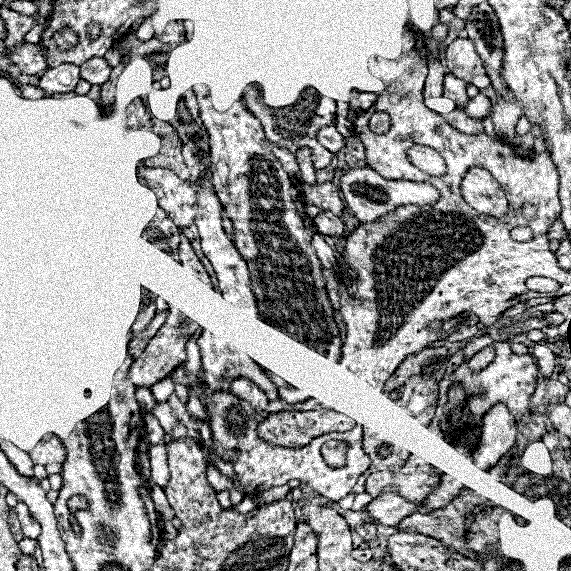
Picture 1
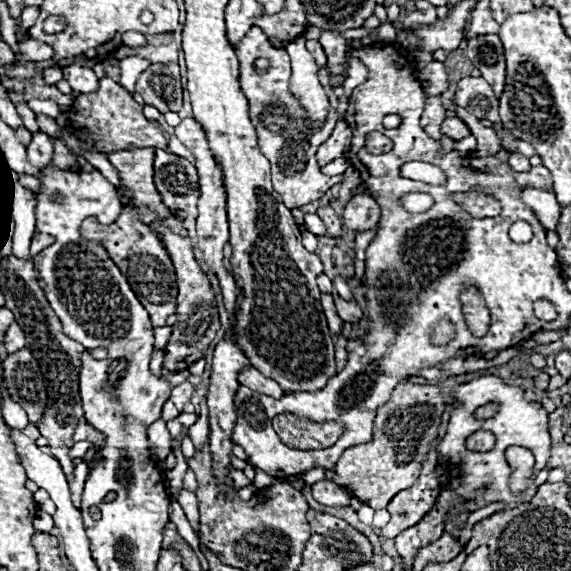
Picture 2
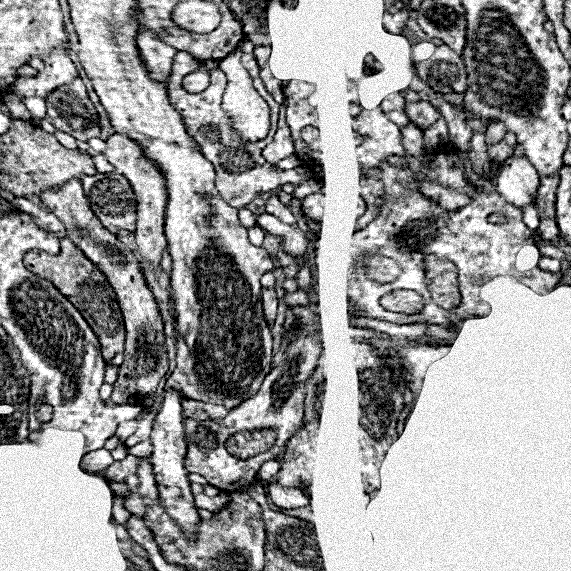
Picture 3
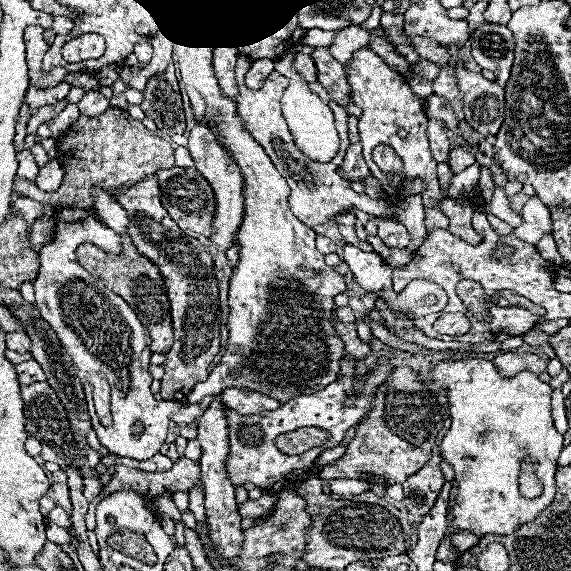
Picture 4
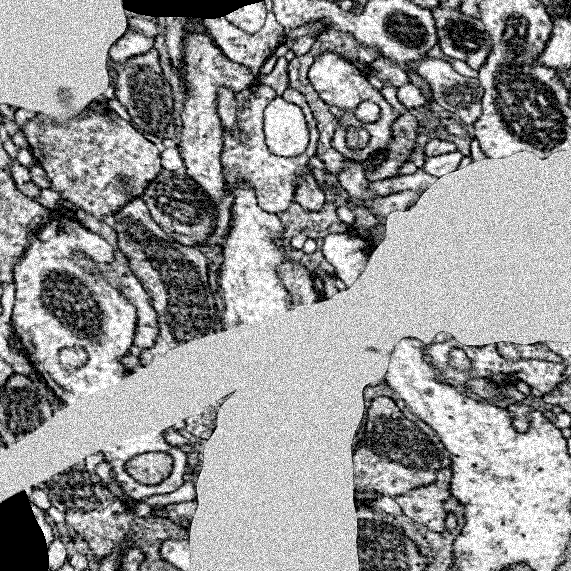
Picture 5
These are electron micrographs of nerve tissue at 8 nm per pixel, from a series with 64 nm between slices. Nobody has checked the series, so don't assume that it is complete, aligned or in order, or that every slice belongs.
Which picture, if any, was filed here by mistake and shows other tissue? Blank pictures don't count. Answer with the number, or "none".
none

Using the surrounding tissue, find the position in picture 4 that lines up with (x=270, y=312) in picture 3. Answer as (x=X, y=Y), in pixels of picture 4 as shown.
(x=346, y=327)

